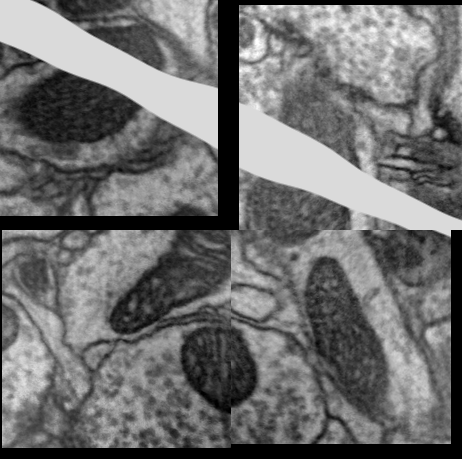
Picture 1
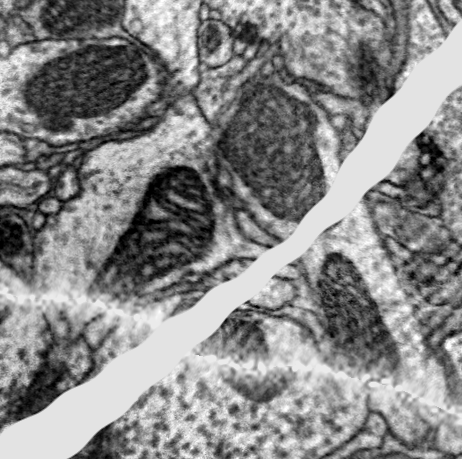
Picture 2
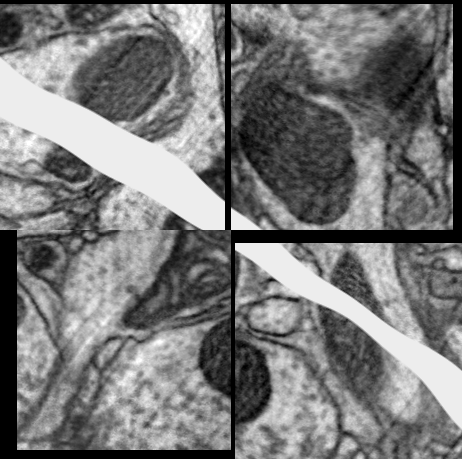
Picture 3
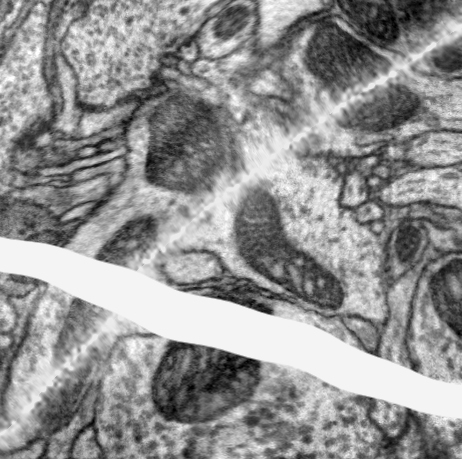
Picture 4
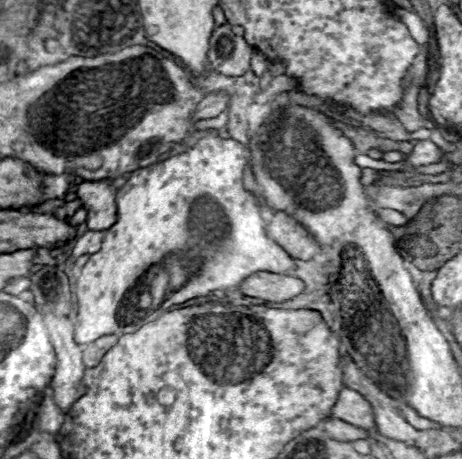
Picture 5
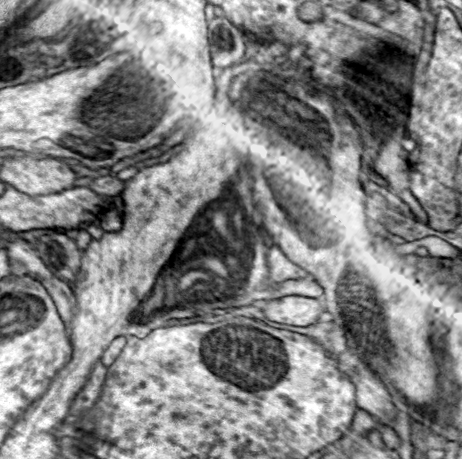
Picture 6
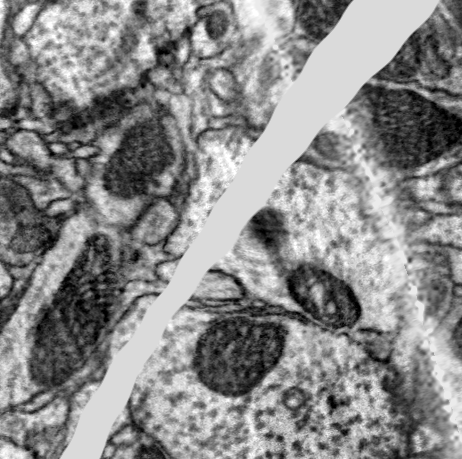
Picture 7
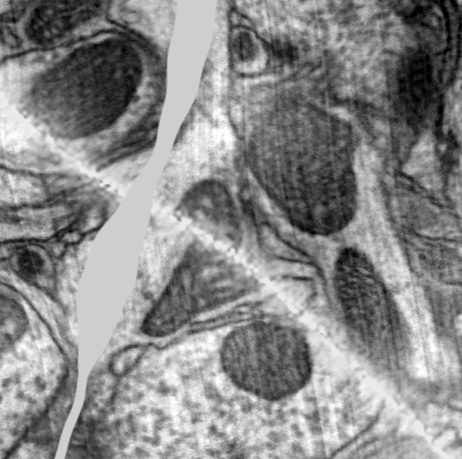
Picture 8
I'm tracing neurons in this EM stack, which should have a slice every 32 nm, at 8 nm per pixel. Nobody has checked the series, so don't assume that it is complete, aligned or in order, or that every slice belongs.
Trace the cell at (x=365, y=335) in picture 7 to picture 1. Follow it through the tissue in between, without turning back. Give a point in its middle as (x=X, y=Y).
(x=93, y=356)

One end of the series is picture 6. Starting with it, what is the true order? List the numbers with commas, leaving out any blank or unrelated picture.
6, 3, 8, 2, 1, 4, 5, 7

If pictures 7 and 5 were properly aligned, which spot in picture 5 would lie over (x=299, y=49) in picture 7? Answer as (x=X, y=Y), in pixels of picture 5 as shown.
(x=139, y=54)

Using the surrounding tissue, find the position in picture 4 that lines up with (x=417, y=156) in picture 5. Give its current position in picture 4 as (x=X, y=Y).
(x=63, y=158)

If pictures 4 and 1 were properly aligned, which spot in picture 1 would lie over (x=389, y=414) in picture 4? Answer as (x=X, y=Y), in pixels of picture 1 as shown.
(x=70, y=388)

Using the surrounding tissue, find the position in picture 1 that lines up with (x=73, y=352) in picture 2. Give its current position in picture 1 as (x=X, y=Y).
(x=76, y=373)

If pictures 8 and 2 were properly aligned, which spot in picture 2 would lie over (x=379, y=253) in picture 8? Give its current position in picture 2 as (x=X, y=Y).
(x=366, y=264)

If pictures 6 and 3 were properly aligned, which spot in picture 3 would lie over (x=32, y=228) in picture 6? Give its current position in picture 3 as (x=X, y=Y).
(x=24, y=236)

